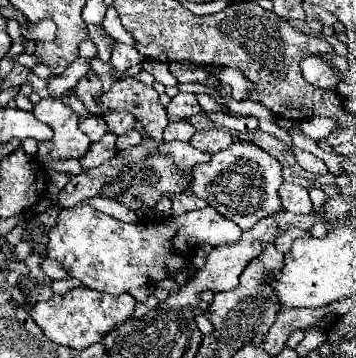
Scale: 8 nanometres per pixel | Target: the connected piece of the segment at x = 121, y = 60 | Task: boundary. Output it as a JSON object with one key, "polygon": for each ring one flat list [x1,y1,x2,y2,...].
{"polygon":[[116,42,116,44,114,44,110,64,112,64,112,66,114,66,114,70,116,70,116,78,124,76,124,74,126,74,126,70,128,70,130,66,140,64,142,60,144,60,144,56,140,56,140,52,138,52,138,50,134,50,132,46,126,46,126,44,120,44,120,42]]}

